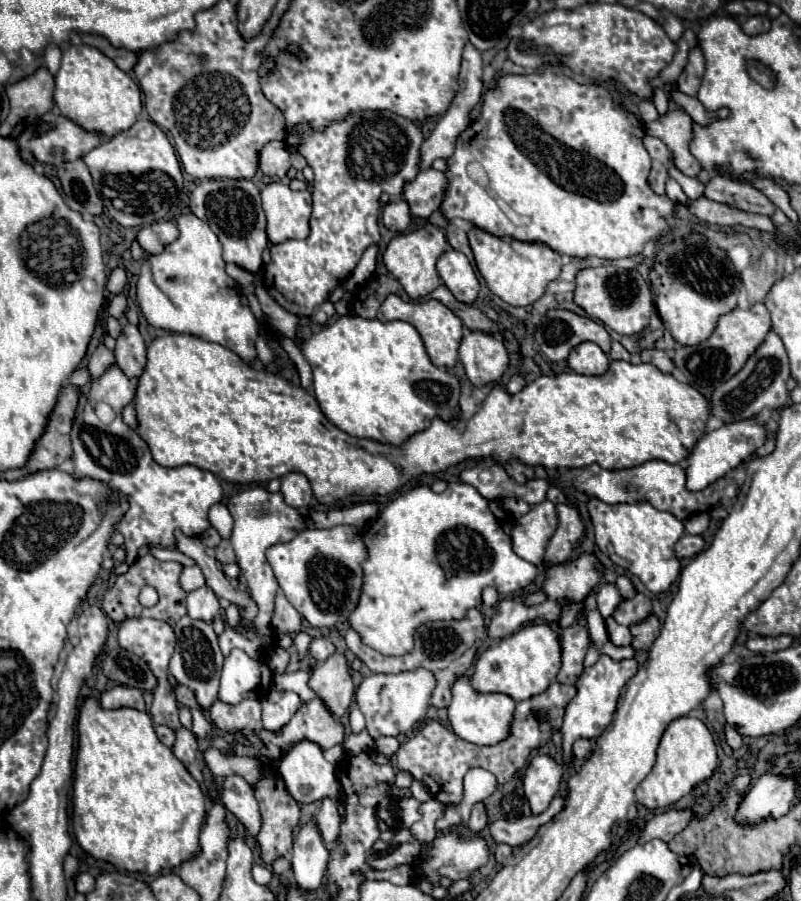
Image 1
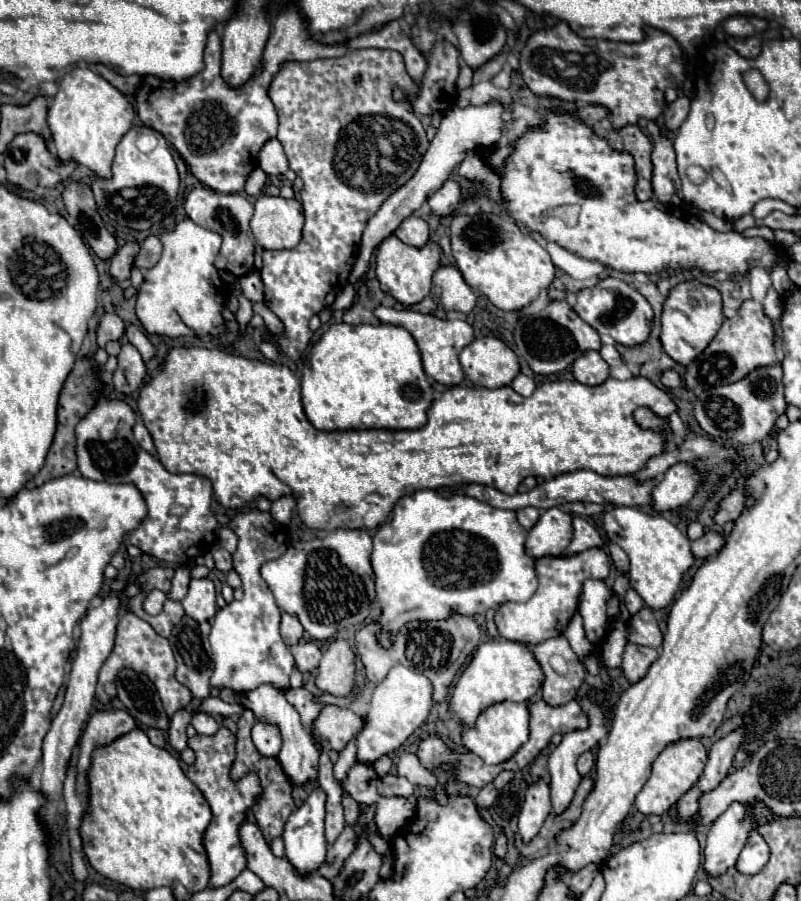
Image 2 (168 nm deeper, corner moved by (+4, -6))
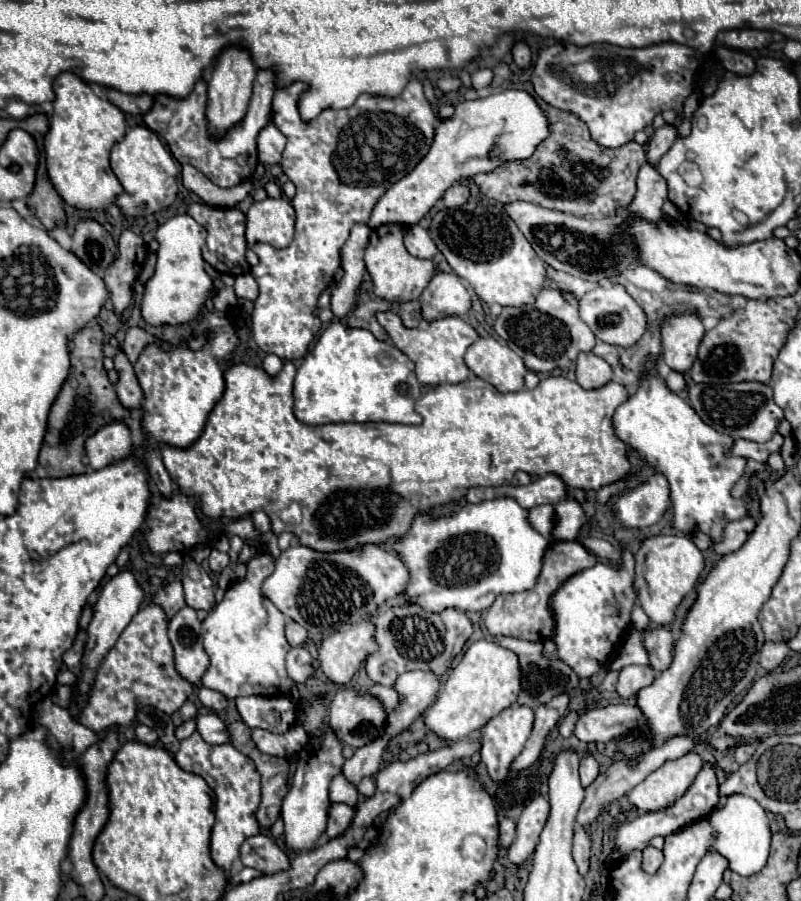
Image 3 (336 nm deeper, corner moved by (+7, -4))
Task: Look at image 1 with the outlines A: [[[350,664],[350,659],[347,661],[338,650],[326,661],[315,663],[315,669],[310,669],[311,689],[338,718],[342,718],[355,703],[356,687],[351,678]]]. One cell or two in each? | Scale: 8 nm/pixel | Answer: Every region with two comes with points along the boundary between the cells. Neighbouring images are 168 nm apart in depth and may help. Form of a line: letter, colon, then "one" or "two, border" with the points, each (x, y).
A: one

